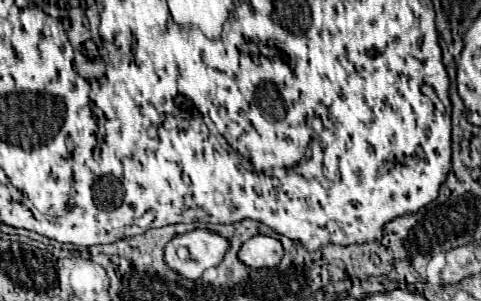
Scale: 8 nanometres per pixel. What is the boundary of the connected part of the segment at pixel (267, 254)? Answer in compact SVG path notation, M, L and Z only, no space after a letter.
M256 235L240 247L238 255L240 255L240 263L244 263L246 267L252 267L252 269L274 267L282 259L282 245L272 237Z

